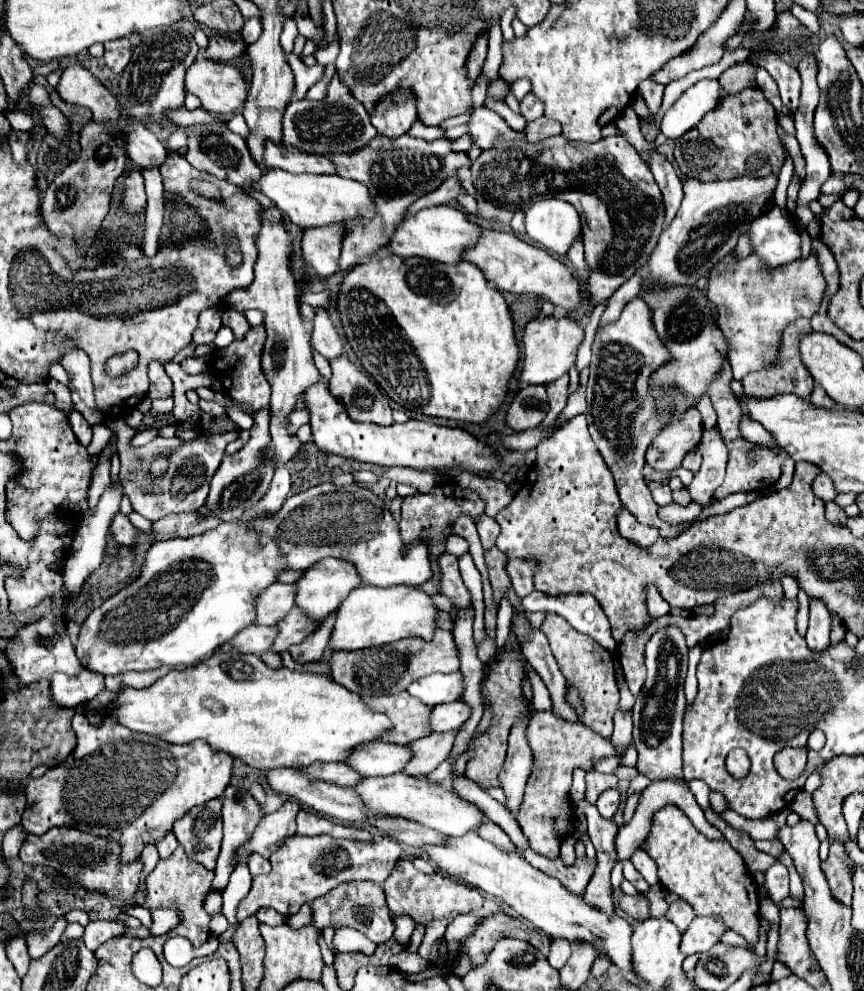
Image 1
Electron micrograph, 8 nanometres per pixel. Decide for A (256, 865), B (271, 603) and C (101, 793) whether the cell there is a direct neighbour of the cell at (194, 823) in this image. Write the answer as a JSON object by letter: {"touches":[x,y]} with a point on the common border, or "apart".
{"A":"apart","B":"apart","C":{"touches":[190,809]}}

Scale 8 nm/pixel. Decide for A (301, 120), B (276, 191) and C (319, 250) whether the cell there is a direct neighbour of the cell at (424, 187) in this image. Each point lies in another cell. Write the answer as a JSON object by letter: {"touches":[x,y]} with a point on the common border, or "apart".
{"A":{"touches":[354,149]},"B":{"touches":[369,195]},"C":{"touches":[341,244]}}

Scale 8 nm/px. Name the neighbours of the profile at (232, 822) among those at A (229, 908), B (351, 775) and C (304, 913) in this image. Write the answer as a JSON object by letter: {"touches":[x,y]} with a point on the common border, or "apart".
{"A":{"touches":[228,879]},"B":"apart","C":"apart"}

